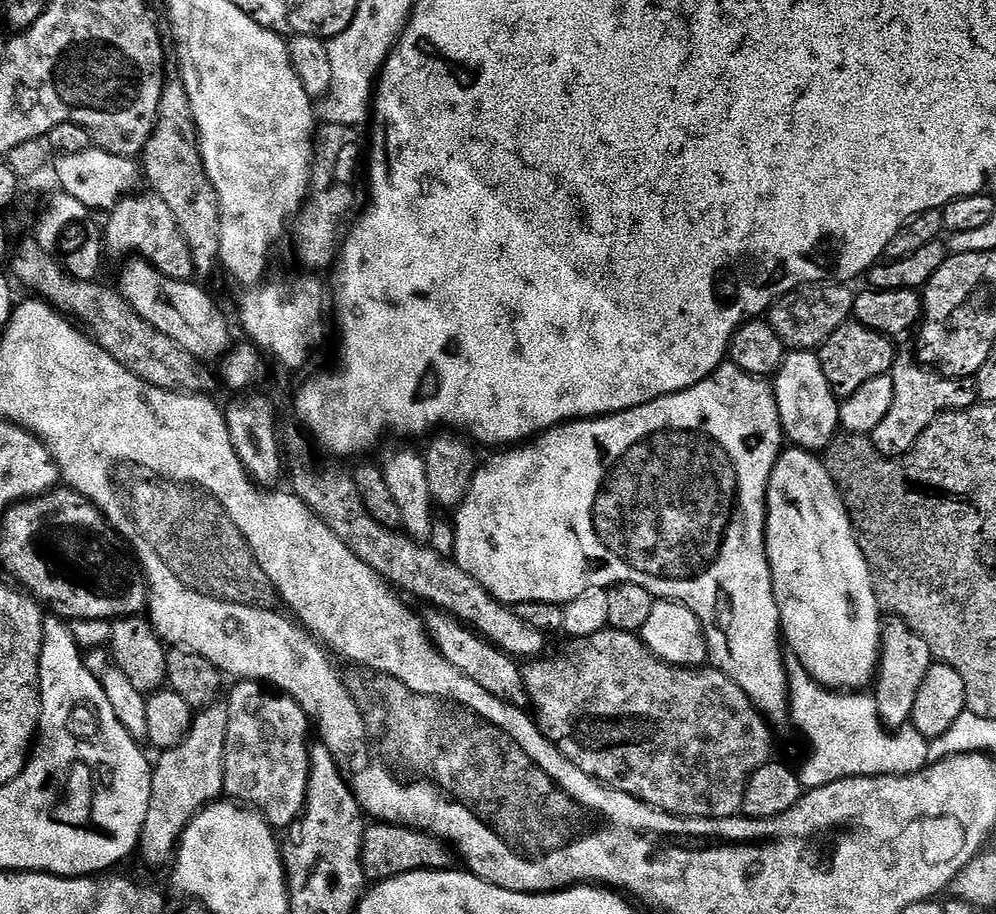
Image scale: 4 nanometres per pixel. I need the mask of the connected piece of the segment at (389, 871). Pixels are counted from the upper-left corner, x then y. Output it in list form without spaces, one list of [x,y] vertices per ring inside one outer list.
[[[372,822],[364,829],[362,838],[362,870],[368,882],[392,880],[396,876],[405,876],[408,872],[425,870],[448,870],[457,863],[458,856],[451,844],[423,832],[421,828],[407,828],[405,824],[385,824]]]

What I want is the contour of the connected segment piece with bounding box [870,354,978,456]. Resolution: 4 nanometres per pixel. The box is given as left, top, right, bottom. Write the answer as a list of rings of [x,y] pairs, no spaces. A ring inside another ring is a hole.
[[[897,355],[890,373],[894,382],[894,402],[890,402],[890,414],[878,422],[872,431],[874,446],[884,456],[905,456],[918,442],[920,435],[944,412],[969,408],[977,403],[978,393],[964,378],[953,378],[920,363],[915,355]]]

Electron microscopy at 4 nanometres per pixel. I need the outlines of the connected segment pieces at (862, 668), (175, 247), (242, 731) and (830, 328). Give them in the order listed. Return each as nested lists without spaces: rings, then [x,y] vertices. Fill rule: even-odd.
[[[795,446],[781,451],[768,483],[764,541],[787,651],[792,651],[794,659],[826,688],[867,689],[875,681],[880,666],[882,609],[874,594],[872,571],[856,541],[844,500],[819,455]]]
[[[142,192],[125,196],[107,213],[108,225],[102,231],[107,255],[128,258],[135,254],[139,259],[151,262],[159,272],[172,280],[192,280],[196,276],[194,258],[190,254],[186,238],[178,230],[178,222],[170,206],[166,206],[166,202],[162,202],[156,192]]]
[[[242,680],[235,686],[237,688],[233,690],[232,697],[227,697],[226,700],[228,713],[230,714],[230,726],[226,730],[223,795],[227,797],[229,801],[239,802],[253,810],[258,810],[260,815],[272,825],[273,829],[287,830],[291,828],[292,823],[296,821],[297,816],[299,816],[304,810],[304,799],[306,798],[306,790],[308,789],[308,749],[310,747],[310,739],[308,740],[308,728],[310,732],[310,721],[308,716],[302,710],[302,706],[298,706],[298,702],[296,700],[292,700],[289,696],[283,695],[273,690],[271,687],[265,686],[263,683],[255,680]]]
[[[825,282],[823,284],[804,284],[793,292],[787,292],[782,299],[775,300],[766,313],[768,325],[782,338],[785,349],[816,350],[825,344],[843,324],[853,319],[856,297],[853,289],[844,282]]]

